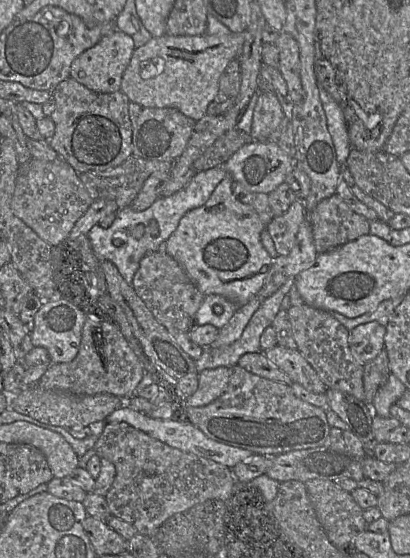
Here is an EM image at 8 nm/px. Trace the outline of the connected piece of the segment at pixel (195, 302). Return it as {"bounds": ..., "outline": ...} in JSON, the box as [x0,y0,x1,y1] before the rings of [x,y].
{"bounds":[131,250,205,361],"outline":[[[164,250],[150,252],[140,260],[131,285],[154,318],[170,333],[180,347],[195,361],[199,359],[204,348],[191,341],[189,331],[193,325],[196,325],[195,315],[205,296],[198,290],[182,266]]]}

